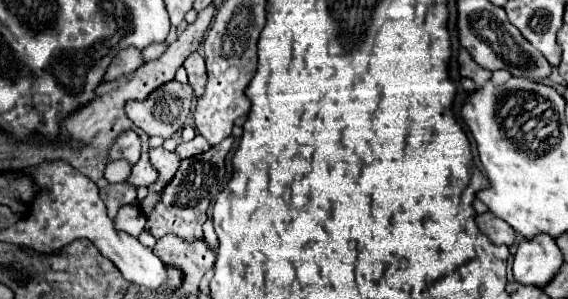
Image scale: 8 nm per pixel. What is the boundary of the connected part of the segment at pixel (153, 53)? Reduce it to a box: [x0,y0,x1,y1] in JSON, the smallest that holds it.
[142,43,166,61]

